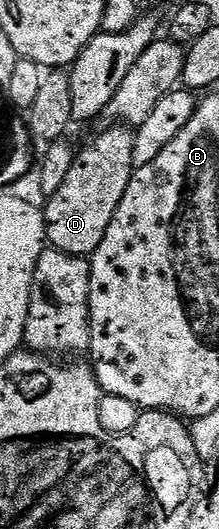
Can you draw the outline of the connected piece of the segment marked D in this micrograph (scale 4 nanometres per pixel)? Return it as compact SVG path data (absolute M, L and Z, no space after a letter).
M110 125L107 128L107 131L102 131L95 137L91 147L86 147L83 151L81 148L75 154L72 169L68 169L68 177L64 177L64 185L60 185L60 189L56 189L56 193L45 200L46 238L49 246L55 247L57 251L83 257L93 255L100 241L104 241L104 233L108 233L108 225L112 217L116 217L116 209L135 173L132 157L134 131L126 125Z

